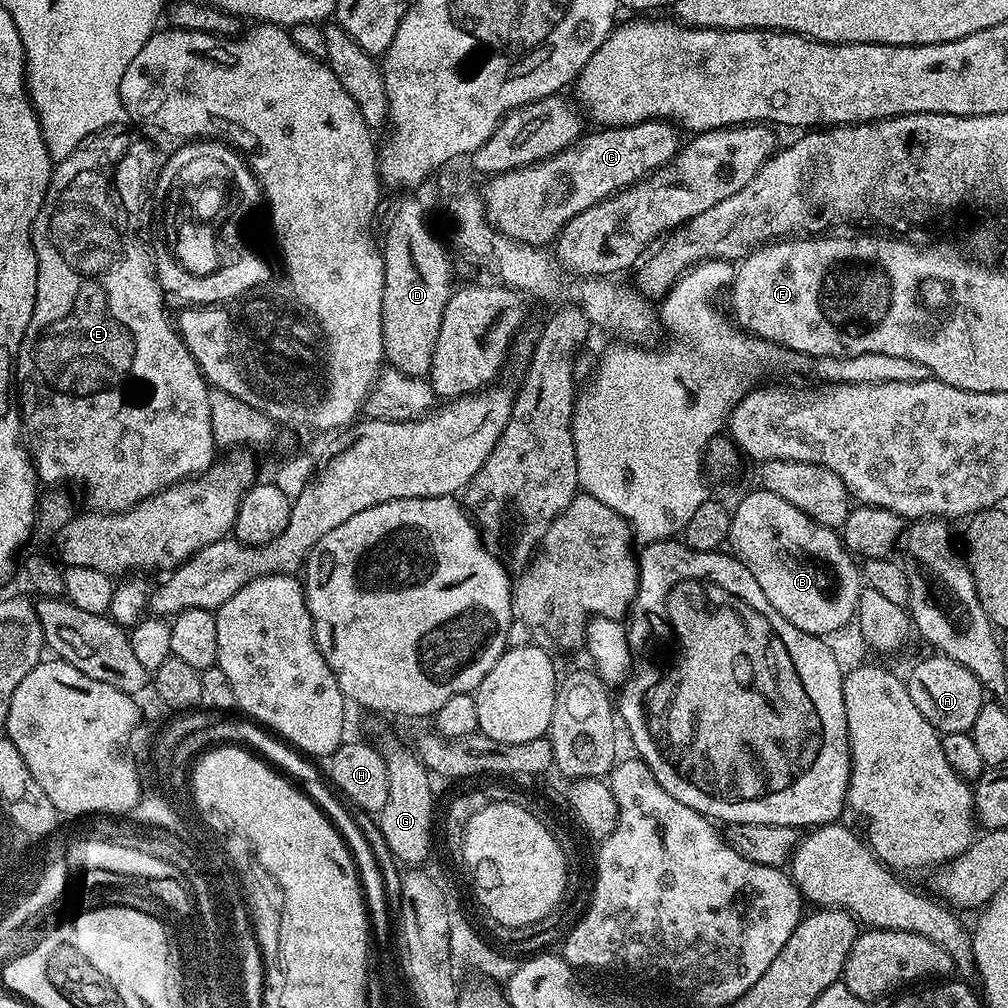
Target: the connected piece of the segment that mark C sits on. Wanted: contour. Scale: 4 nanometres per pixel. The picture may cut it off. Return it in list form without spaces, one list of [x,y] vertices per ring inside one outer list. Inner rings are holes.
[[[647,120],[634,126],[592,131],[596,132],[589,131],[572,147],[541,160],[539,164],[515,168],[501,176],[491,177],[484,190],[482,188],[482,197],[492,227],[503,236],[519,240],[521,244],[551,245],[564,231],[564,225],[568,220],[670,164],[682,144],[682,140],[676,137],[677,129],[667,120]]]

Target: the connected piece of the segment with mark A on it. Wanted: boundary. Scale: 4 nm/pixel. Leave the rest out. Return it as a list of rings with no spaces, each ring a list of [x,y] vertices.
[[[931,655],[918,661],[906,675],[910,699],[914,706],[918,706],[918,710],[922,710],[922,718],[935,726],[937,732],[971,733],[974,718],[978,718],[978,710],[986,702],[984,685],[973,672],[966,670],[966,666],[954,662],[948,656]]]

